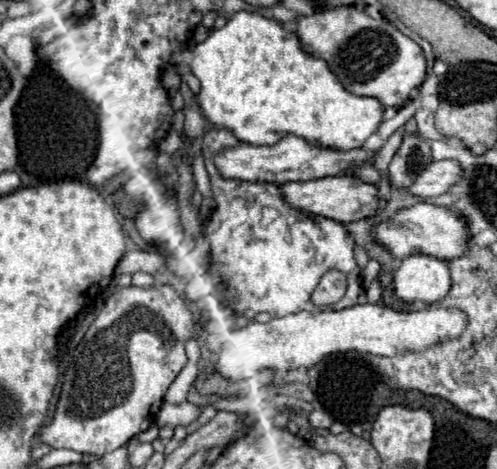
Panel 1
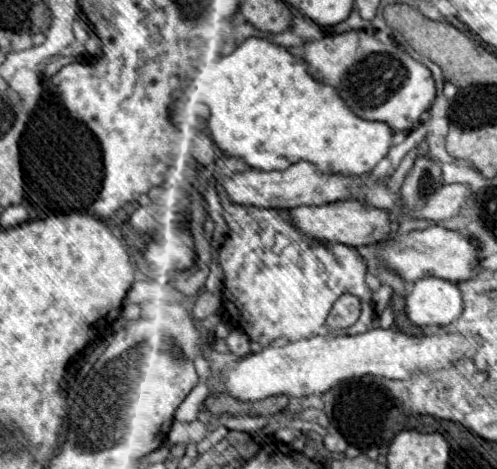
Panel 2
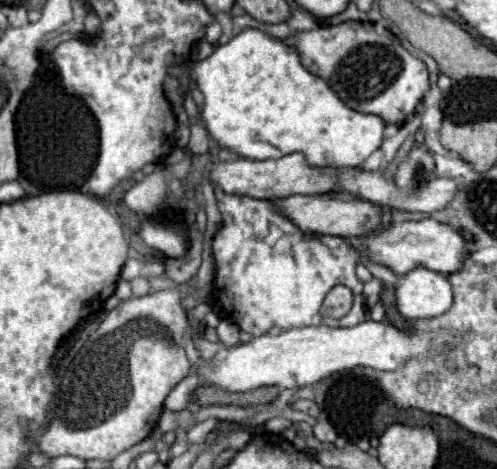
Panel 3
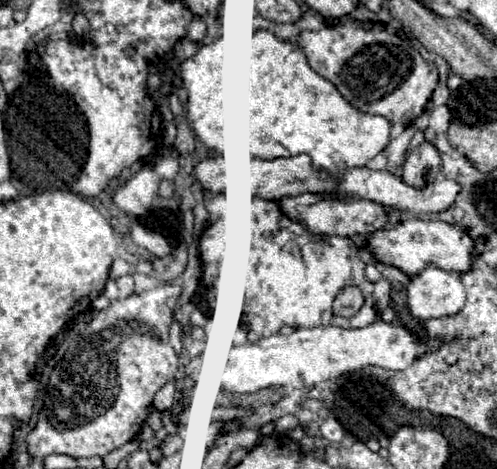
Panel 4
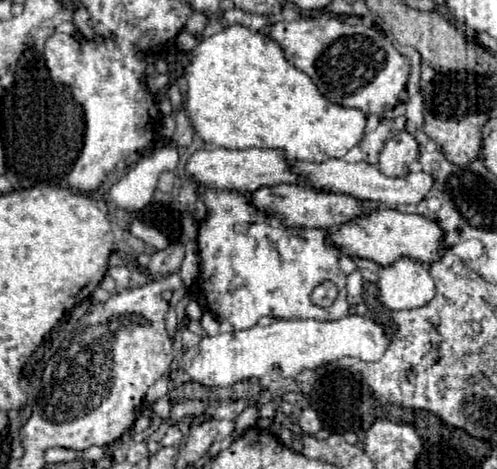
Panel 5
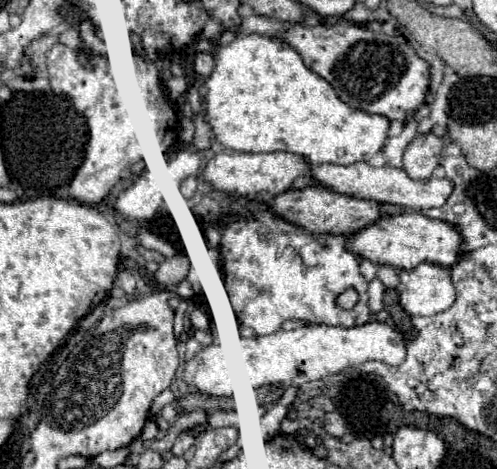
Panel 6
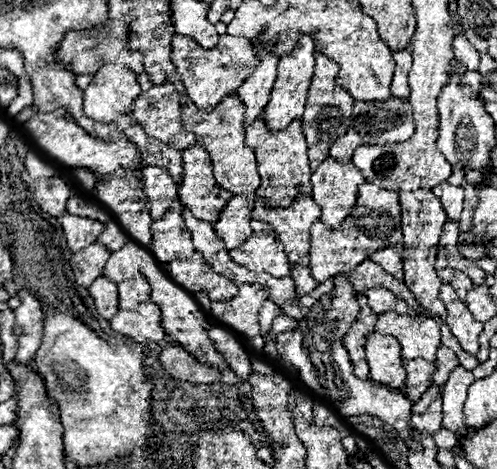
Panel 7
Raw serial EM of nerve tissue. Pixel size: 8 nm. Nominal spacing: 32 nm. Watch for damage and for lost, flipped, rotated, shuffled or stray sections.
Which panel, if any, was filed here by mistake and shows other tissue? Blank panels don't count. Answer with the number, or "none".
7

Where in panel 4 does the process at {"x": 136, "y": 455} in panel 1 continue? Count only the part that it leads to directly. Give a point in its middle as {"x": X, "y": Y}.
{"x": 139, "y": 461}

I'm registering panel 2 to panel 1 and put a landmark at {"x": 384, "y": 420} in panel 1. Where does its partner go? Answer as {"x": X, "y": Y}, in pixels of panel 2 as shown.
{"x": 400, "y": 444}

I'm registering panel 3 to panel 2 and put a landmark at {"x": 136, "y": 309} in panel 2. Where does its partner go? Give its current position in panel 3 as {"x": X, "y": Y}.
{"x": 129, "y": 286}

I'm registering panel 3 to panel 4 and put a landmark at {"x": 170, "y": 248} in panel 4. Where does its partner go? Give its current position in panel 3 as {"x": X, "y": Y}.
{"x": 183, "y": 249}

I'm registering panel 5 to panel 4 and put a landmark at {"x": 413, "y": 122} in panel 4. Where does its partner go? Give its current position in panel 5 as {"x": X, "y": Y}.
{"x": 389, "y": 115}

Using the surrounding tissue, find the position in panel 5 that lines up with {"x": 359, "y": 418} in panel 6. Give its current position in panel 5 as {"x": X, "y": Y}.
{"x": 333, "y": 414}

